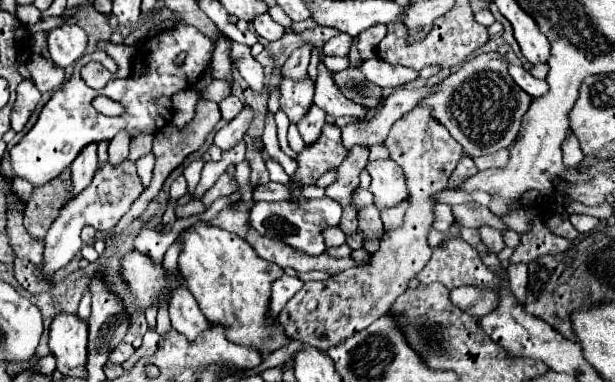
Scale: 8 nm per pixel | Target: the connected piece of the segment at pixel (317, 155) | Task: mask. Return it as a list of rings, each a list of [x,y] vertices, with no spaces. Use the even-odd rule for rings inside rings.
[[[326,124],[318,140],[310,146],[304,146],[304,150],[298,152],[298,172],[296,176],[292,176],[292,180],[300,184],[316,184],[316,180],[326,170],[340,166],[346,154],[348,150],[342,146],[340,128],[336,124]]]

